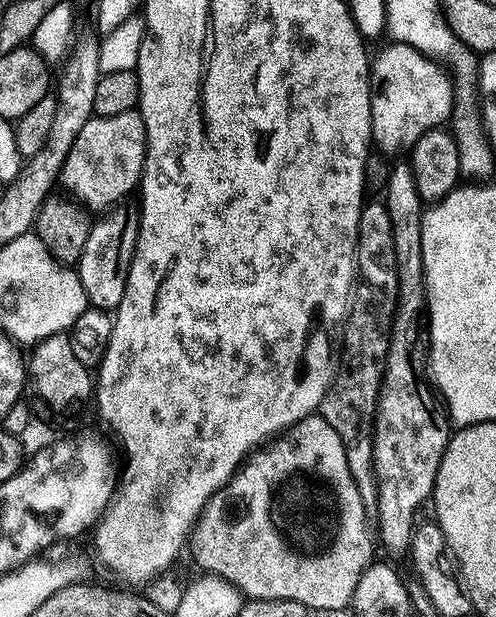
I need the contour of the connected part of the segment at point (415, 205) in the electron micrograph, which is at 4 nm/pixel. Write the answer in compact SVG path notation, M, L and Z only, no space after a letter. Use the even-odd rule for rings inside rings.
M408 163L399 164L390 170L389 185L385 188L383 203L387 214L391 214L391 234L395 238L397 312L393 316L393 329L389 335L389 353L385 359L385 376L381 379L381 393L377 399L377 423L373 426L373 474L377 478L375 532L376 535L377 532L381 535L382 546L391 555L404 557L408 553L409 543L413 537L412 519L415 512L433 495L433 483L437 477L439 462L443 458L451 435L451 421L446 409L439 403L430 381L426 377L426 381L421 377L423 357L427 352L427 336L423 331L423 321L427 316L425 271L423 270L423 230L421 229L423 202L417 193L413 169Z

